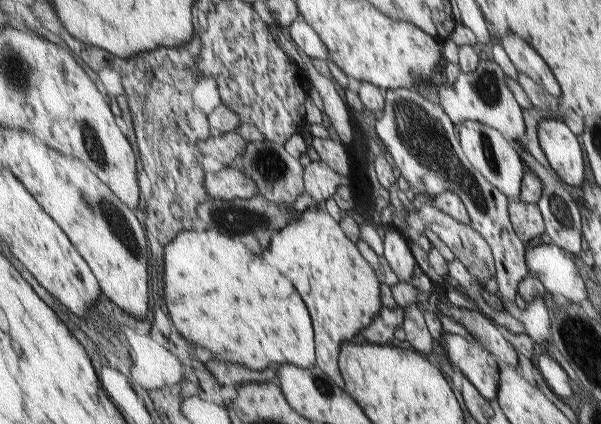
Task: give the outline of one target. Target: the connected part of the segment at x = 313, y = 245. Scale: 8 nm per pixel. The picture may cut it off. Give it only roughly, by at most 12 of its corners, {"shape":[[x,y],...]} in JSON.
{"shape":[[325,208],[270,236],[298,284],[315,367],[344,389],[338,346],[380,311],[378,282]]}

